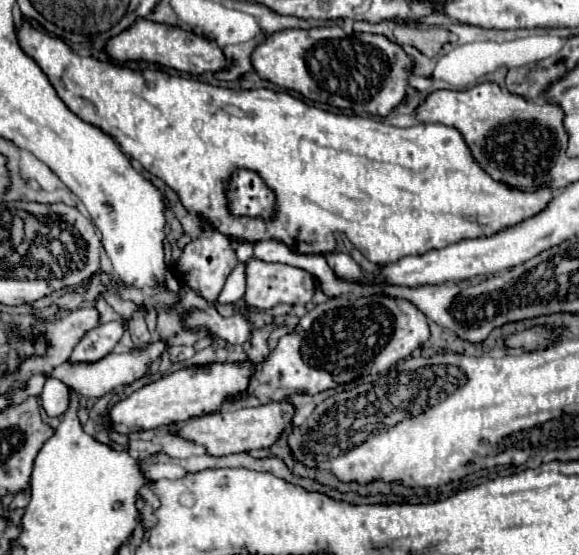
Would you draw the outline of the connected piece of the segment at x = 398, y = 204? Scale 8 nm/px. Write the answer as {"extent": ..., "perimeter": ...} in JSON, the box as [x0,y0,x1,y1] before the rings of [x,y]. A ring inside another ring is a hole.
{"extent":[17,22,553,266],"perimeter":[[[27,22],[21,24],[17,36],[23,52],[41,66],[69,110],[83,122],[105,130],[123,152],[131,154],[147,172],[177,192],[189,214],[199,216],[221,234],[237,240],[259,242],[273,238],[301,254],[329,254],[335,250],[333,234],[341,231],[367,260],[387,266],[411,254],[445,248],[457,240],[491,236],[535,216],[553,198],[551,188],[523,192],[495,182],[473,160],[461,134],[445,124],[397,128],[381,124],[375,118],[327,112],[305,104],[291,94],[267,88],[235,92],[191,78],[169,76],[161,70],[139,72],[95,58],[81,58],[73,54],[61,38],[51,38],[49,34],[31,28]],[[237,168],[255,170],[267,186],[275,190],[277,216],[273,220],[233,218],[227,212],[225,186]]]}

